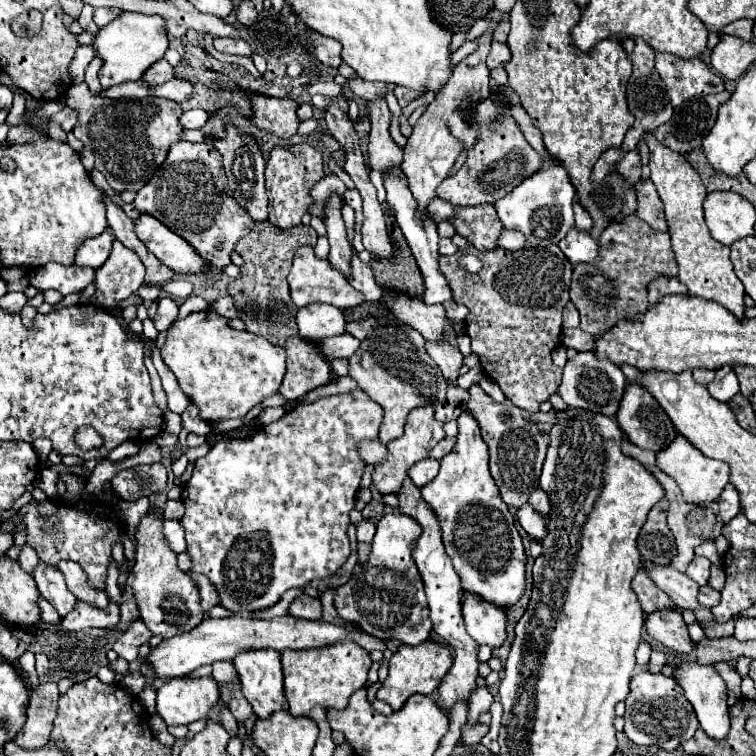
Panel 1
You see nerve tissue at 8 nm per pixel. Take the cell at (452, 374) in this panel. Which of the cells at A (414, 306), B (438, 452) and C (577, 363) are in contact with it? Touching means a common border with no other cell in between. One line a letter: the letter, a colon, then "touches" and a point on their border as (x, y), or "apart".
A: touches (444, 338)
B: apart
C: apart

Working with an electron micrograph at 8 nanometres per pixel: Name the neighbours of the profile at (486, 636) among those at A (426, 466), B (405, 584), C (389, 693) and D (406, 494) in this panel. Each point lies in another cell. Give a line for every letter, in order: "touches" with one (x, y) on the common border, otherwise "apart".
A: apart
B: apart
C: apart
D: touches (464, 622)

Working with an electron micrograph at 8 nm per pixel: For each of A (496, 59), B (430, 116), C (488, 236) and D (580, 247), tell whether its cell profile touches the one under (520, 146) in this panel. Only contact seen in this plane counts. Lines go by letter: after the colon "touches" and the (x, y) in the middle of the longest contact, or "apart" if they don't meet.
A: apart
B: touches (438, 186)
C: touches (474, 205)
D: apart

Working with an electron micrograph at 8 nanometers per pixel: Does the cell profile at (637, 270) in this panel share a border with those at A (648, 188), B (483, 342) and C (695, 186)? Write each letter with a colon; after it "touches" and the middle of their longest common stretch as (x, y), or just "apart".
A: touches (649, 225)
B: touches (570, 284)
C: touches (674, 253)

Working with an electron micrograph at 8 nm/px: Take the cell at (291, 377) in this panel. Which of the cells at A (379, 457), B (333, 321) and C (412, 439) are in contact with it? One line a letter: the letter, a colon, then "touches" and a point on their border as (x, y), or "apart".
A: apart
B: touches (310, 340)
C: apart

